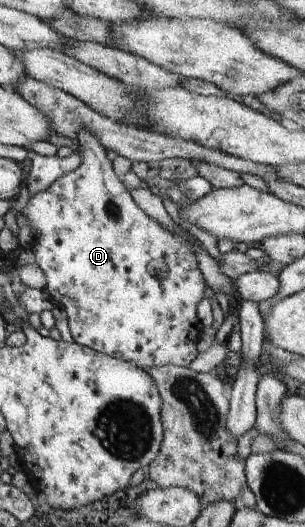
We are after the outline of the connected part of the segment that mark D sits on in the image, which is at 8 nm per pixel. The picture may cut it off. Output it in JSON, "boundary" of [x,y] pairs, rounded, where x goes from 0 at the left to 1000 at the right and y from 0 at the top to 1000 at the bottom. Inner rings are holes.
{"boundary":[[[266,243],[252,250],[252,264],[275,285],[269,311],[246,319],[246,324],[220,326],[220,330],[180,342],[154,361],[141,361],[128,368],[98,368],[102,376],[95,376],[92,385],[69,397],[56,395],[52,400],[52,412],[85,412],[95,421],[92,427],[105,431],[108,478],[118,486],[118,501],[148,520],[148,546],[167,562],[164,567],[207,592],[220,594],[220,611],[226,613],[226,624],[233,624],[233,638],[239,647],[259,655],[338,668],[338,672],[364,677],[426,685],[462,700],[551,693],[620,696],[626,687],[652,674],[646,655],[666,617],[649,607],[643,592],[652,573],[672,565],[672,548],[679,545],[659,509],[652,509],[652,497],[646,497],[646,486],[639,486],[656,459],[639,450],[623,454],[623,444],[607,438],[600,444],[554,440],[554,433],[534,433],[528,425],[515,425],[515,417],[482,410],[449,391],[443,380],[436,380],[430,368],[403,351],[403,343],[377,332],[367,307],[351,300],[344,277],[325,269],[325,262],[305,250]]]}

